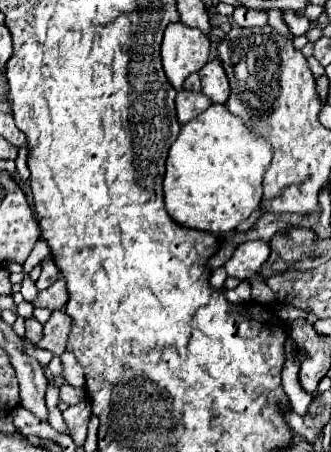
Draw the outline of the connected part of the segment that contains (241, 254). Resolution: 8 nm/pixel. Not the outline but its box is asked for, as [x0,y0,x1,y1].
[224,242,270,280]

